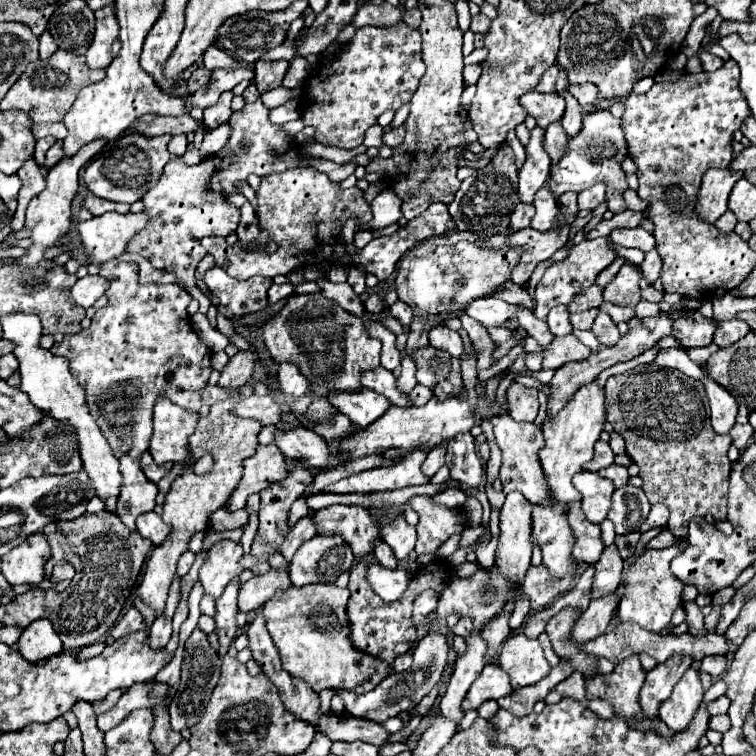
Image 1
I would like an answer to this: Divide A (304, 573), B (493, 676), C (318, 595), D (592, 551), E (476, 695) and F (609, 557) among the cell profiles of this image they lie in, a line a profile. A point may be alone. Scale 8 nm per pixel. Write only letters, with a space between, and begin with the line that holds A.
A
B E
C
D
F

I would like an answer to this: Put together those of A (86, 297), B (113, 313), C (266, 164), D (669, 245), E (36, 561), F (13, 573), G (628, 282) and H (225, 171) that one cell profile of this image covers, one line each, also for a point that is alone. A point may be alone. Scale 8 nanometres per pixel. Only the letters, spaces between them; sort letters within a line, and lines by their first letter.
A
B
C H
D
E F
G

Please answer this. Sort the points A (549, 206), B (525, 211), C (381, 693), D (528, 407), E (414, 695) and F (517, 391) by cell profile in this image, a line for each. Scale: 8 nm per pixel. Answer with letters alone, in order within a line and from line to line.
A
B
C E
D F

